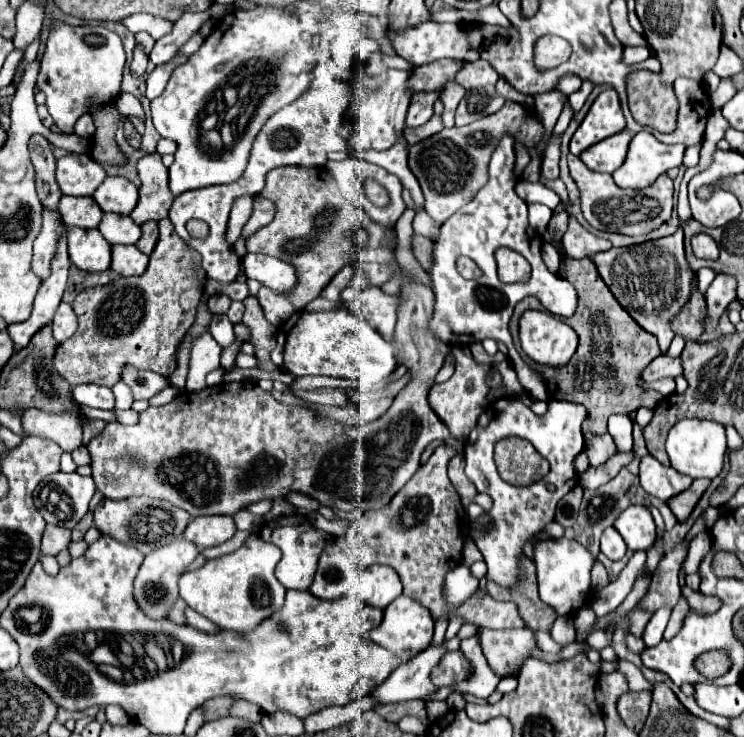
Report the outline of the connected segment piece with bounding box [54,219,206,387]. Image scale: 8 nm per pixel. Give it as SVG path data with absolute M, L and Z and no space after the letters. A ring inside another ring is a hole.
M170 219L160 221L160 239L150 255L150 265L140 277L120 277L104 287L84 289L72 303L74 313L78 315L78 331L58 345L54 353L54 367L56 371L72 385L82 383L96 383L104 387L112 387L122 379L122 371L126 365L136 369L148 369L158 375L170 377L176 369L176 353L178 347L192 327L196 319L196 309L200 303L200 295L204 293L206 285L206 271L200 265L200 253L192 251L188 243L184 243Z

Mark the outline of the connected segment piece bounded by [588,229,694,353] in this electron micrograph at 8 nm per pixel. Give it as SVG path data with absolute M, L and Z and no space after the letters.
M678 229L670 237L662 237L656 241L646 241L632 247L612 247L610 251L590 255L588 259L594 261L600 277L604 279L616 301L644 331L652 333L658 339L662 353L666 353L674 337L670 321L690 299L694 279L694 271L690 269L684 255L682 229Z

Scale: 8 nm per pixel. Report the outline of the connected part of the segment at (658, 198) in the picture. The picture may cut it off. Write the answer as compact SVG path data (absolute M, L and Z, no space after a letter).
M568 155L568 167L570 167L572 179L576 181L582 193L580 199L582 199L584 217L592 227L600 231L610 231L610 233L622 233L622 235L644 235L658 229L662 223L670 219L674 187L668 175L660 175L650 187L644 187L644 189L620 189L614 183L612 175L590 171L574 155Z

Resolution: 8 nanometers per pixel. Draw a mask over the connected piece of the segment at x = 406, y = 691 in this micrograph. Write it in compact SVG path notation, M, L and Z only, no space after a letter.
M446 641L440 645L430 645L408 663L396 667L396 671L372 691L372 697L380 703L400 703L432 697L438 689L430 681L430 671L436 667L436 663L440 663L446 651Z

